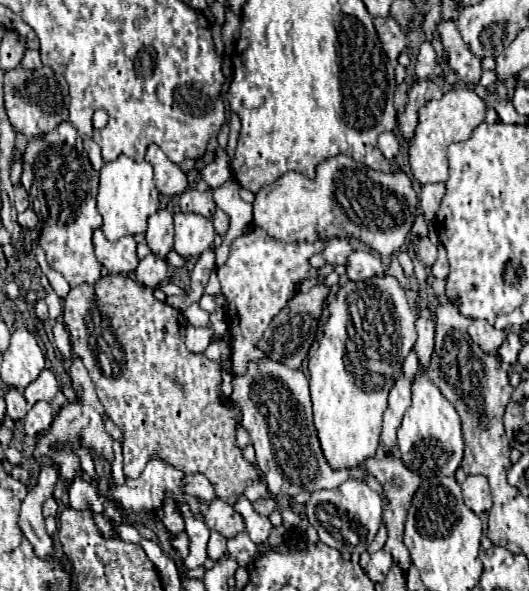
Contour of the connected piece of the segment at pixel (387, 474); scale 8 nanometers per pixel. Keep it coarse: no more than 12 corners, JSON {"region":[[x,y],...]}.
{"region":[[378,452],[366,468],[384,486],[388,504],[384,550],[404,570],[406,512],[420,484],[396,454]]}

